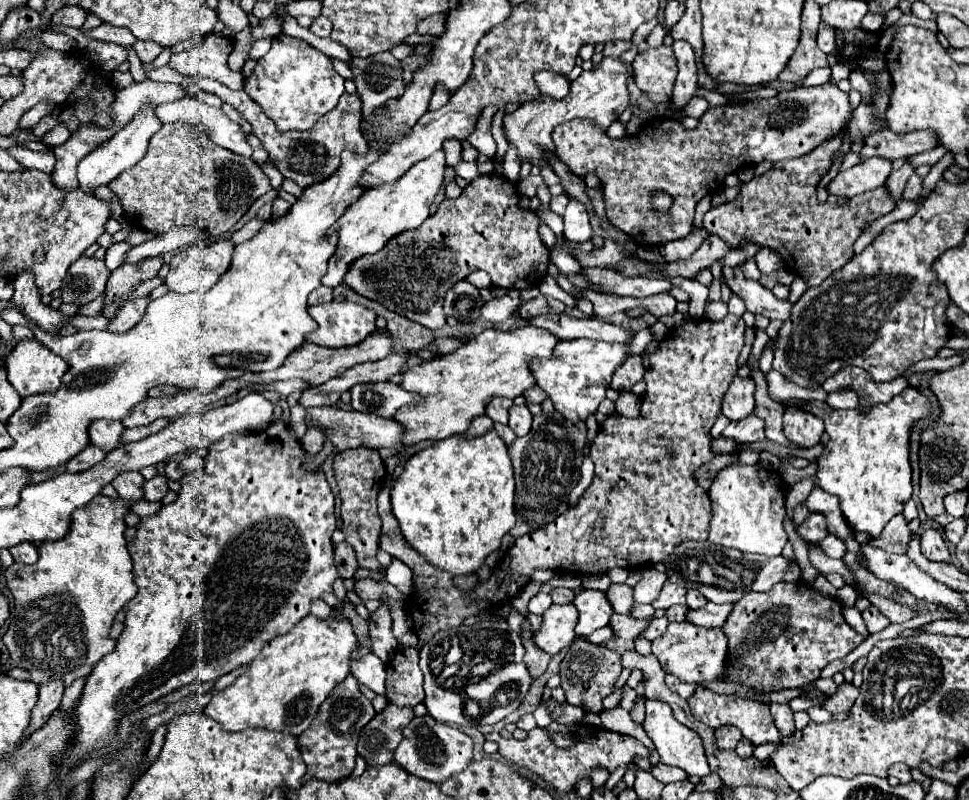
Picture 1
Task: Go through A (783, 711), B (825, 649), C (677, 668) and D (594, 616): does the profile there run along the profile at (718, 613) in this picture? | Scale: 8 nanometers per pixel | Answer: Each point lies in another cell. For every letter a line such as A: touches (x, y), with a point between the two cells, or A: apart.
A: apart
B: touches (729, 614)
C: touches (702, 625)
D: apart

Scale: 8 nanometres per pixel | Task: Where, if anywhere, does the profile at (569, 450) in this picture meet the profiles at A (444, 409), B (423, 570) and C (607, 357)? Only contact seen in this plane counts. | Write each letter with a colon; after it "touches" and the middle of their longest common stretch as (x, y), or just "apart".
A: apart
B: touches (543, 526)
C: touches (567, 420)

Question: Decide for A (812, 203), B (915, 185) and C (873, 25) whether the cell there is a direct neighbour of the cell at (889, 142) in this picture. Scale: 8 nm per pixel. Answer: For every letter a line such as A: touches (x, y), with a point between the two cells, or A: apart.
A: apart
B: apart
C: apart

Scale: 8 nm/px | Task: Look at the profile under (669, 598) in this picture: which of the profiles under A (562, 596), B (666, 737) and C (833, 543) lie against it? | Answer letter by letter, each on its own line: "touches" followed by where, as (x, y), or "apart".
A: apart
B: apart
C: apart

